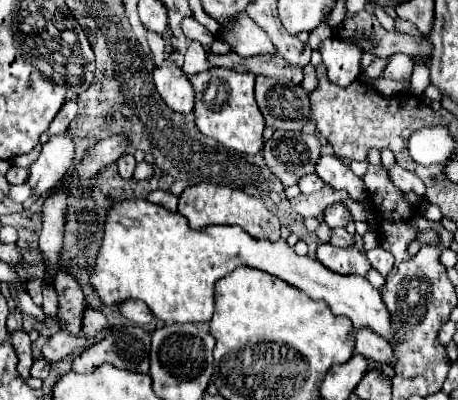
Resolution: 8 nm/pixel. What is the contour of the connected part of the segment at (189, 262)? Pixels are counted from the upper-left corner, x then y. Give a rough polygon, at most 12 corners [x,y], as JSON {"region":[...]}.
{"region":[[145,199],[109,211],[91,285],[167,325],[207,323],[215,283],[267,269],[395,341],[381,291],[283,239],[193,231]]}

